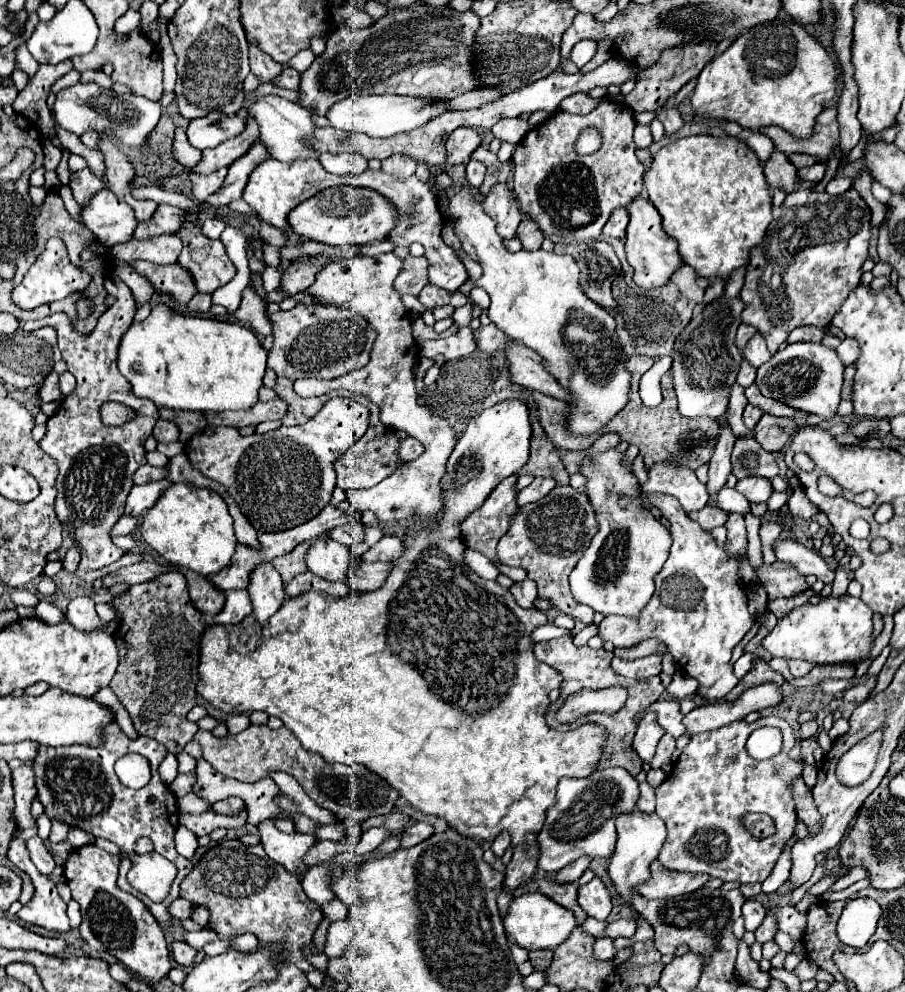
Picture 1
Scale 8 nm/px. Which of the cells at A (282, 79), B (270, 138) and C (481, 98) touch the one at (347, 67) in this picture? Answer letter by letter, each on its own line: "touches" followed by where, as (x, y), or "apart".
A: touches (299, 81)
B: touches (305, 108)
C: touches (465, 93)

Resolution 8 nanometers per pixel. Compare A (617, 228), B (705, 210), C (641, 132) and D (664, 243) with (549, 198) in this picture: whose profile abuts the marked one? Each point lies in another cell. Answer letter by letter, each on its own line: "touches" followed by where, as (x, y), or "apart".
A: touches (609, 217)
B: touches (643, 183)
C: touches (632, 137)
D: touches (633, 198)

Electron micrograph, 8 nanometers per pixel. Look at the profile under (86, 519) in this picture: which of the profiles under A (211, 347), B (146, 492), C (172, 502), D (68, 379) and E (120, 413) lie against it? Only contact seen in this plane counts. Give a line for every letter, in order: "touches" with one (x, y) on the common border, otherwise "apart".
A: touches (125, 376)
B: touches (127, 498)
C: apart
D: touches (75, 383)
E: touches (121, 403)

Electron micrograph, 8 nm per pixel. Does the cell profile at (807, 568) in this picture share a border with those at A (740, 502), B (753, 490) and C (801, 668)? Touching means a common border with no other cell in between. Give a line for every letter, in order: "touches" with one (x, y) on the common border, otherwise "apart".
A: apart
B: apart
C: apart

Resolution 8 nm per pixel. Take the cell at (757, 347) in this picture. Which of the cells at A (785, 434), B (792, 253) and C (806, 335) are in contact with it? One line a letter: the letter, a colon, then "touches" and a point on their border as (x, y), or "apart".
A: apart
B: touches (766, 342)
C: apart

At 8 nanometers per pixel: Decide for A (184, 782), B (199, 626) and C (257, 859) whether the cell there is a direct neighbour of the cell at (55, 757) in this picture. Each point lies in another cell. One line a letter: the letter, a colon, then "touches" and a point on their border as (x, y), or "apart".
A: touches (172, 791)
B: touches (157, 741)
C: touches (184, 879)

